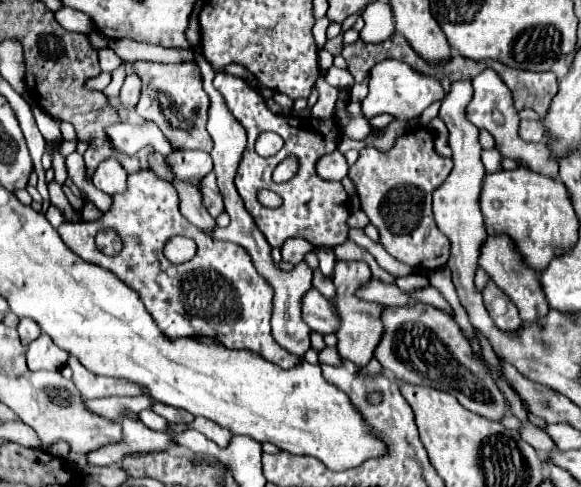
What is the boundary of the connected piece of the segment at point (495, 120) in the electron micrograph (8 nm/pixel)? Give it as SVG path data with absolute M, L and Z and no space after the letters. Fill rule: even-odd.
M485 69L481 75L477 75L473 81L473 99L465 109L467 119L477 127L477 129L487 129L495 141L497 141L497 149L501 155L509 157L509 159L517 159L521 157L521 161L529 161L529 165L533 165L533 171L557 179L557 161L553 161L553 157L549 157L549 149L543 147L543 143L527 143L523 139L519 139L517 127L519 127L519 115L517 109L513 107L513 97L509 93L509 87L501 81L501 77L497 77L497 73L493 73L491 69Z

